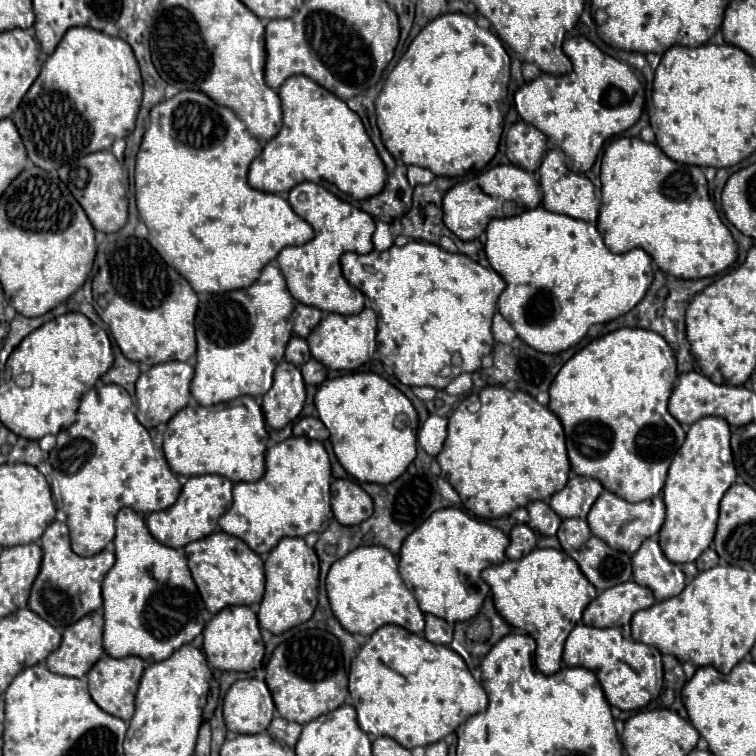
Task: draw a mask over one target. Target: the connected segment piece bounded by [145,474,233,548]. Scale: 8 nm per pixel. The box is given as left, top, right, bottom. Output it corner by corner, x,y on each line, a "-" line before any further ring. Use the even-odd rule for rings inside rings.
205,474
205,476
193,476
187,480
187,484
183,486
177,502
169,508
169,510
161,510
161,512
153,512
147,516
147,526
151,536
155,536
155,540
159,540
161,544
165,542
171,548
181,548
187,542
199,540
209,536
211,532
215,532
217,528
217,520
225,514
225,510
231,506
231,480
217,476
217,474
-
171,524
175,524
177,532
171,532

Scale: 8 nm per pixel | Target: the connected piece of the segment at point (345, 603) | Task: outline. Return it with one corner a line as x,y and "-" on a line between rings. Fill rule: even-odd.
359,546
333,562
327,574
327,596
335,618
351,634
371,636
385,624
397,624
413,634
425,628
423,612
399,576
395,556
383,546

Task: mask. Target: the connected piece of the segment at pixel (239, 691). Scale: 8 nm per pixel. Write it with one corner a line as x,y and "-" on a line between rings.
257,678
237,680
223,698
225,726
237,734
265,732
275,714
267,684

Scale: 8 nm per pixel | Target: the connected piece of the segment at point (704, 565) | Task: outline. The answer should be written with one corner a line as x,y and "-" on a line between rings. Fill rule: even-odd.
709,548
709,550
705,550
705,552
695,560
695,564
697,564
697,568
703,572
703,570
713,568
715,564
719,564
719,556
715,554
713,548

